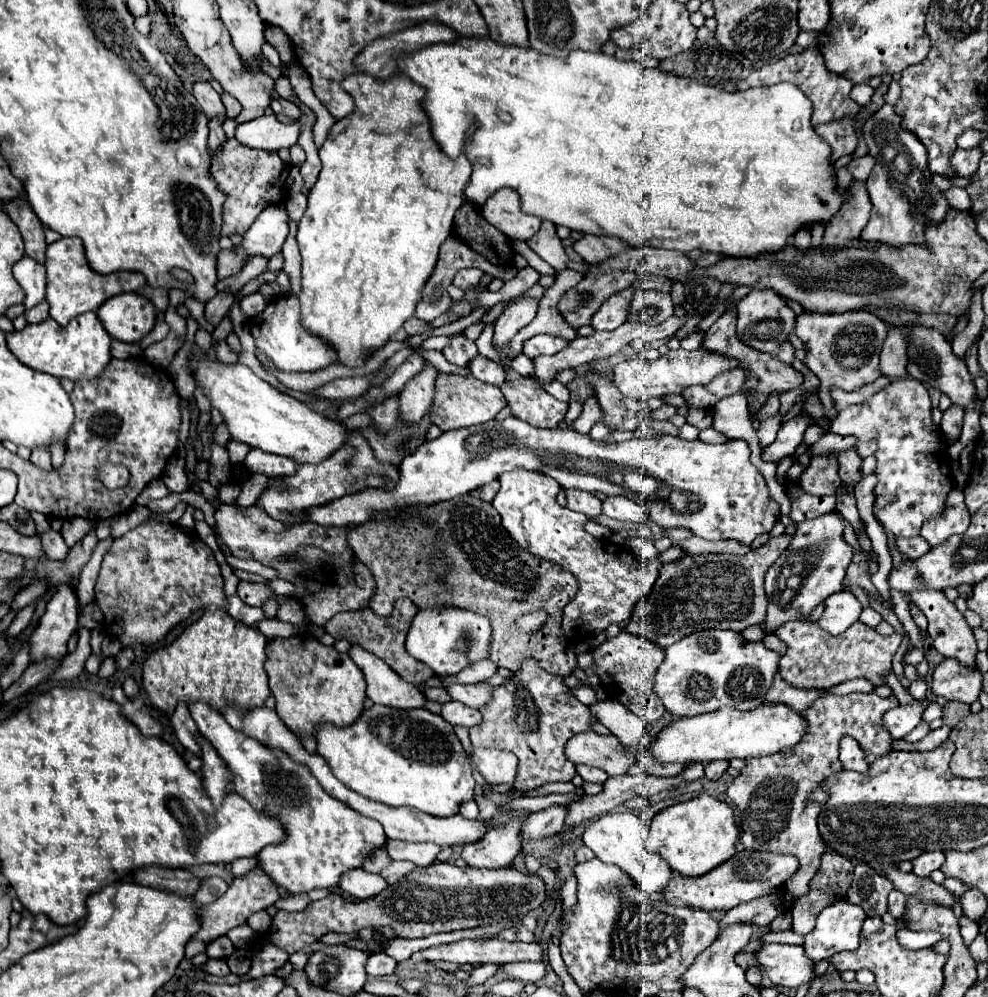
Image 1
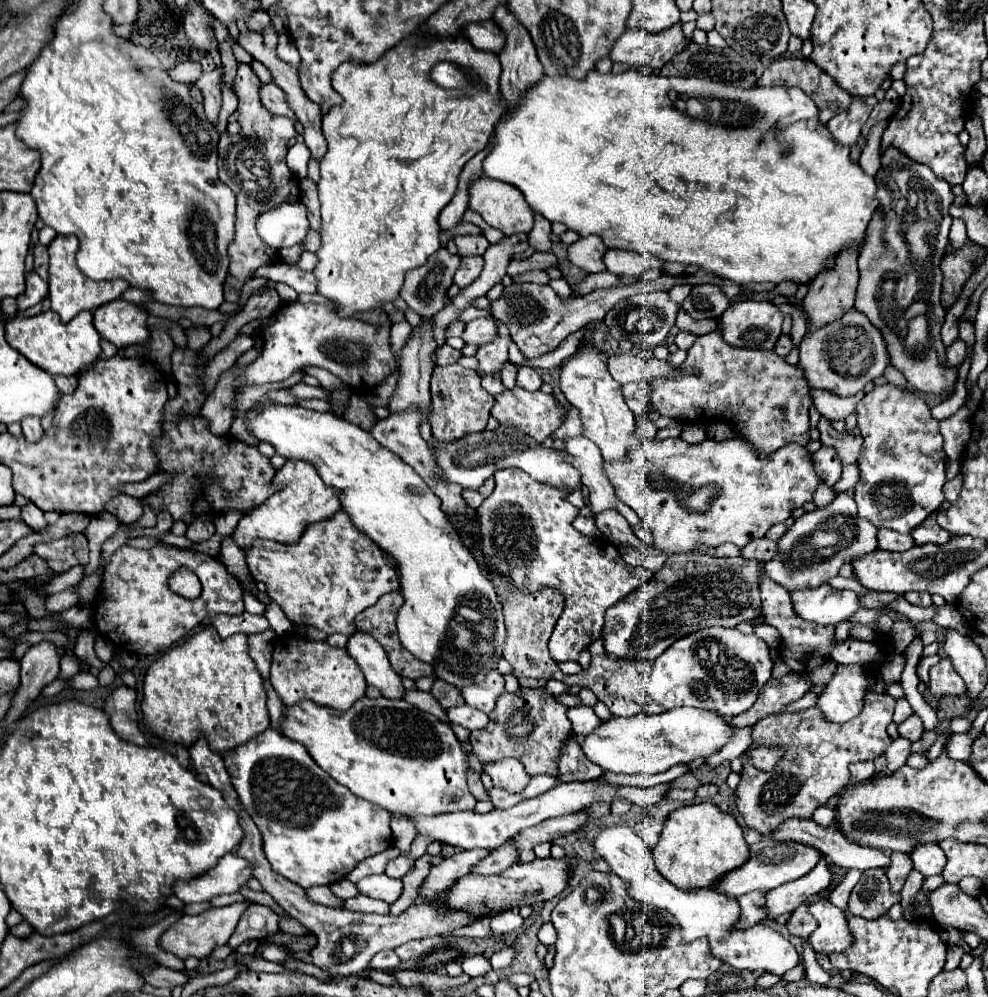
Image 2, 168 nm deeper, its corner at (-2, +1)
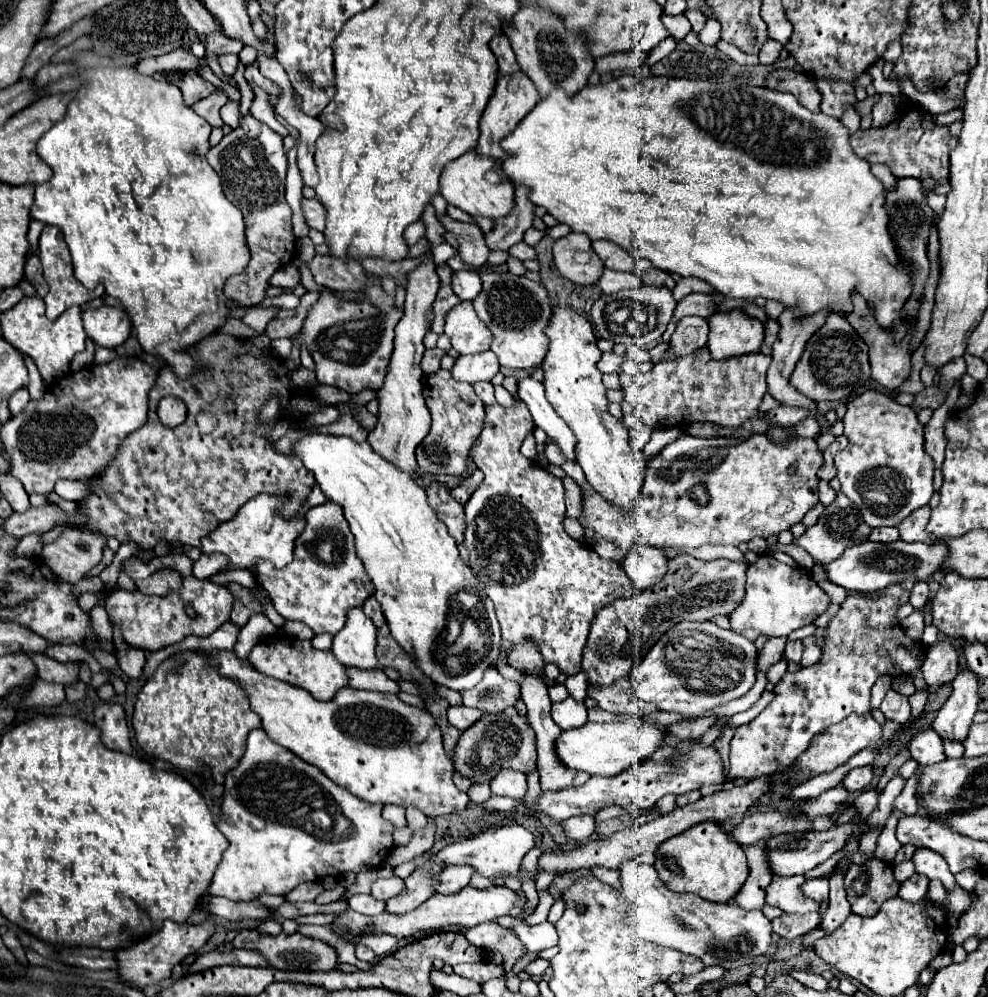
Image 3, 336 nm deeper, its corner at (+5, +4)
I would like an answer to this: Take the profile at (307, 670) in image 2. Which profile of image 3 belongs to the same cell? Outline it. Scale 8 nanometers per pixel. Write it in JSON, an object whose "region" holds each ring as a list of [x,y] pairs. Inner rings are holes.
{"region":[[[272,641],[272,643],[258,643],[250,651],[250,663],[256,671],[274,677],[278,681],[286,681],[294,687],[306,689],[318,701],[330,701],[340,689],[348,687],[346,667],[336,661],[332,651],[318,651],[312,647],[310,641]]]}

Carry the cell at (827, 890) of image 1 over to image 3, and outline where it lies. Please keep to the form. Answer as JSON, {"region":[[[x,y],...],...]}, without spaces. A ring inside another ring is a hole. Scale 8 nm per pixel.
{"region":[[[782,913],[778,919],[772,921],[772,929],[780,937],[792,941],[792,939],[816,929],[818,923],[820,923],[818,915],[788,915],[788,913]]]}

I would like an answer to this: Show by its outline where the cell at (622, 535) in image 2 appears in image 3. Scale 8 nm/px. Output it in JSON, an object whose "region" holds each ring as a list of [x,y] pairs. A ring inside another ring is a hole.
{"region":[[[634,543],[624,559],[624,569],[636,589],[648,589],[666,573],[666,553],[650,545]]]}

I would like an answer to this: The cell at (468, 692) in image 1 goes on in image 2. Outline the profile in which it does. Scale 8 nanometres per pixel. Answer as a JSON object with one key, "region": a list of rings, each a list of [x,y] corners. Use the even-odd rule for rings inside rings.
{"region":[[[493,670],[493,672],[489,672],[485,676],[483,682],[467,686],[461,692],[463,692],[463,698],[465,698],[465,702],[469,706],[473,706],[473,708],[477,708],[477,710],[481,710],[485,714],[489,714],[495,708],[497,698],[501,694],[505,694],[505,686],[503,684],[505,684],[503,676],[497,670]]]}

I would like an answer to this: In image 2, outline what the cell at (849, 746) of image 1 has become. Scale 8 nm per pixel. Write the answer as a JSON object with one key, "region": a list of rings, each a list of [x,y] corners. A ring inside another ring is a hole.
{"region":[[[855,762],[849,766],[851,770],[851,782],[865,782],[873,776],[873,762]]]}

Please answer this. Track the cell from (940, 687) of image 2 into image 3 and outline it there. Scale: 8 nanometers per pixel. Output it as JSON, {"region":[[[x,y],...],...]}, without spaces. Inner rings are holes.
{"region":[[[936,643],[928,649],[922,675],[928,687],[940,687],[952,683],[958,673],[958,651],[950,643]]]}

